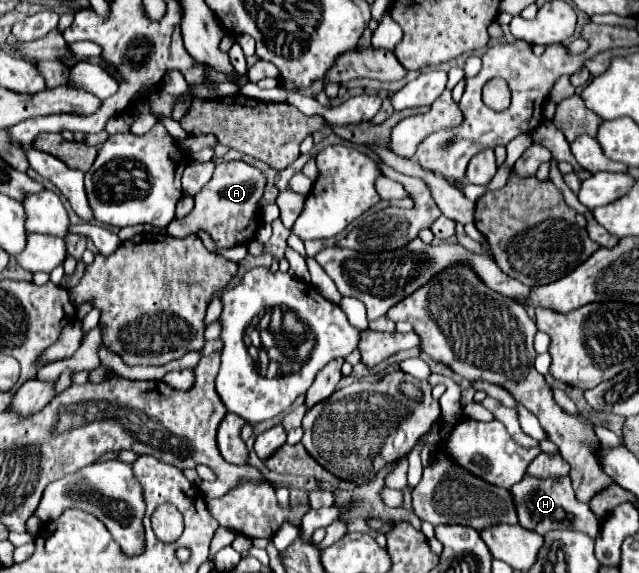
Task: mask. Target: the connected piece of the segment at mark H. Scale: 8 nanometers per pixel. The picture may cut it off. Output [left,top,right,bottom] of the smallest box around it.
[512,477,600,539]

